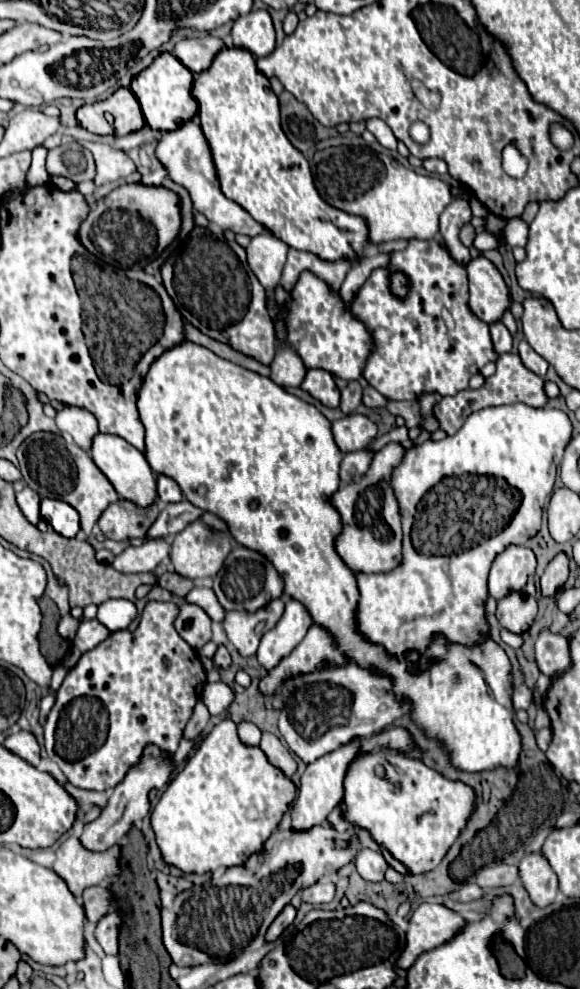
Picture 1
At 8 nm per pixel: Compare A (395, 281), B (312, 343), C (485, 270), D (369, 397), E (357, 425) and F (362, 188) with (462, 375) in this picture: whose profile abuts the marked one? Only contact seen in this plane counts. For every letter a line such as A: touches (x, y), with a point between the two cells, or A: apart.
A: touches (389, 285)
B: touches (368, 331)
C: touches (468, 299)
D: touches (378, 391)
E: apart
F: touches (423, 239)

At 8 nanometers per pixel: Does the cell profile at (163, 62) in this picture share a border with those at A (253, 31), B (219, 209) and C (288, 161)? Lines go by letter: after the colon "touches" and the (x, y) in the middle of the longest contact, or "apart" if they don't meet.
A: apart
B: touches (180, 126)
C: touches (194, 98)

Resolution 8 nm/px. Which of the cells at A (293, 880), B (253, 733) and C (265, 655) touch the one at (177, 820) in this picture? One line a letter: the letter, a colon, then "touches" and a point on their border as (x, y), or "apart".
A: touches (247, 859)
B: touches (242, 741)
C: apart

